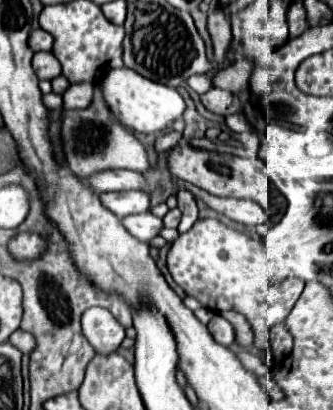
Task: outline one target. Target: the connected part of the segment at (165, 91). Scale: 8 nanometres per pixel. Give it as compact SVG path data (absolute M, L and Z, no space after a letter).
M127 67L111 69L105 75L101 81L101 93L105 103L109 105L109 111L119 119L119 123L139 133L157 133L169 129L171 123L185 111L185 101L175 89L153 83L151 79L145 79L137 71L131 71Z

